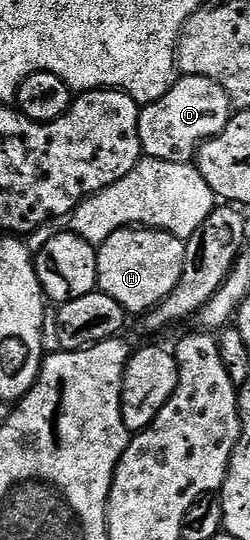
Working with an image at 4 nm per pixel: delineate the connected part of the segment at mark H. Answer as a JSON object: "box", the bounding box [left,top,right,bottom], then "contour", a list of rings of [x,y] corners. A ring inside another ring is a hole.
{"box":[97,228,186,314],"contour":[[[121,228],[97,245],[97,250],[97,291],[108,294],[108,298],[116,298],[127,314],[145,314],[168,298],[168,294],[176,290],[186,265],[186,241],[160,228]]]}

